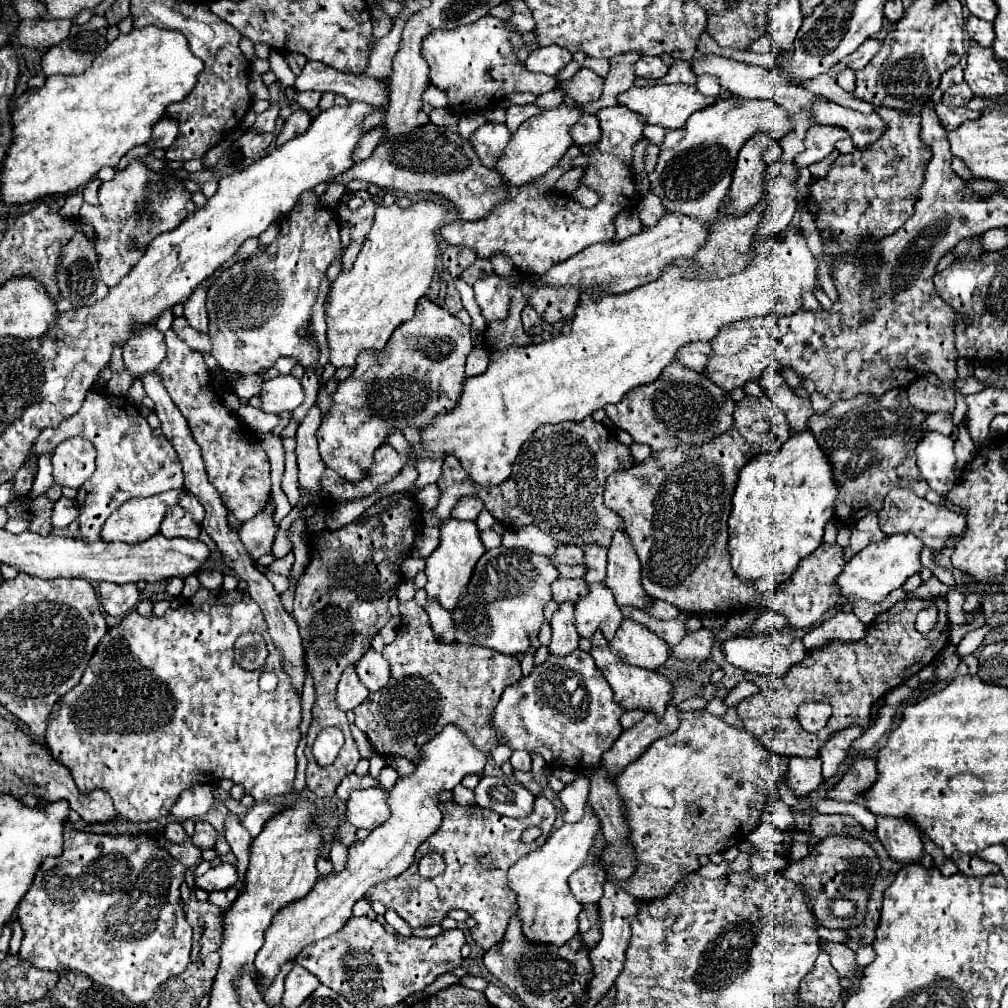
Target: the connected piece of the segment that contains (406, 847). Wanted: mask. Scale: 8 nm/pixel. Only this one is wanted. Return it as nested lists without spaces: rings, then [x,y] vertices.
[[[446,725],[432,741],[428,741],[420,749],[420,761],[414,763],[414,773],[400,777],[394,789],[388,793],[388,805],[392,815],[380,827],[376,827],[368,839],[354,841],[350,845],[348,863],[342,873],[330,873],[320,877],[304,899],[298,899],[282,909],[266,929],[266,939],[262,949],[256,953],[254,967],[258,969],[260,981],[258,985],[268,987],[280,965],[288,959],[296,959],[296,955],[310,943],[330,937],[340,931],[344,923],[352,917],[352,907],[358,899],[362,899],[370,887],[388,881],[410,867],[414,861],[416,849],[440,827],[442,813],[438,809],[440,793],[446,789],[454,789],[466,775],[478,775],[486,765],[486,753],[476,749],[466,733],[456,725]]]

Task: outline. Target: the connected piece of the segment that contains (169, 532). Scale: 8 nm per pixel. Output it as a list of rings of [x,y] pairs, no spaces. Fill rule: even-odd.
[[[174,505],[166,511],[160,533],[166,537],[196,539],[200,535],[200,525],[196,525],[190,513],[186,513],[180,505]]]

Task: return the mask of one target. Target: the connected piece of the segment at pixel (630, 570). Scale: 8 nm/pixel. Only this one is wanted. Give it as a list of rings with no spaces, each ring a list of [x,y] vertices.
[[[616,531],[608,547],[606,585],[612,589],[618,605],[644,607],[648,601],[640,585],[640,561],[624,531]]]

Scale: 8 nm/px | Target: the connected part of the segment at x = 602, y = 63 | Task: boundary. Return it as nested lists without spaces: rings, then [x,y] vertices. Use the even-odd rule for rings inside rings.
[[[586,57],[584,59],[584,67],[588,67],[588,69],[592,69],[596,75],[600,75],[600,77],[606,77],[606,73],[608,73],[608,69],[610,69],[610,63],[606,61],[606,59],[590,59],[590,57]]]

